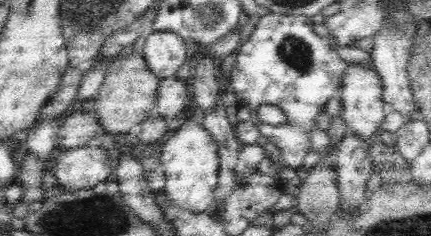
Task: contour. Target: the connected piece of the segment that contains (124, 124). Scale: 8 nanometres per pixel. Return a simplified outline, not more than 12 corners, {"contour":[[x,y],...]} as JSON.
{"contour":[[142,50],[118,57],[93,99],[101,133],[141,124],[140,142],[167,130],[154,115],[159,78]]}

